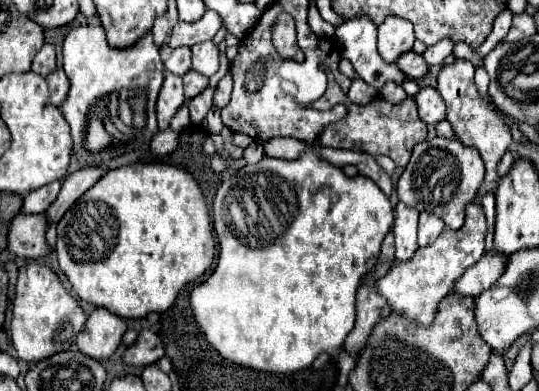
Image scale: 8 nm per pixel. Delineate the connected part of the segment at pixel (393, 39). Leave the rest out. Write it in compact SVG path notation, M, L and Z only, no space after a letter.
M389 16L379 28L377 28L377 52L385 62L395 62L399 54L405 54L407 50L413 48L415 34L411 22L399 18L399 16Z

